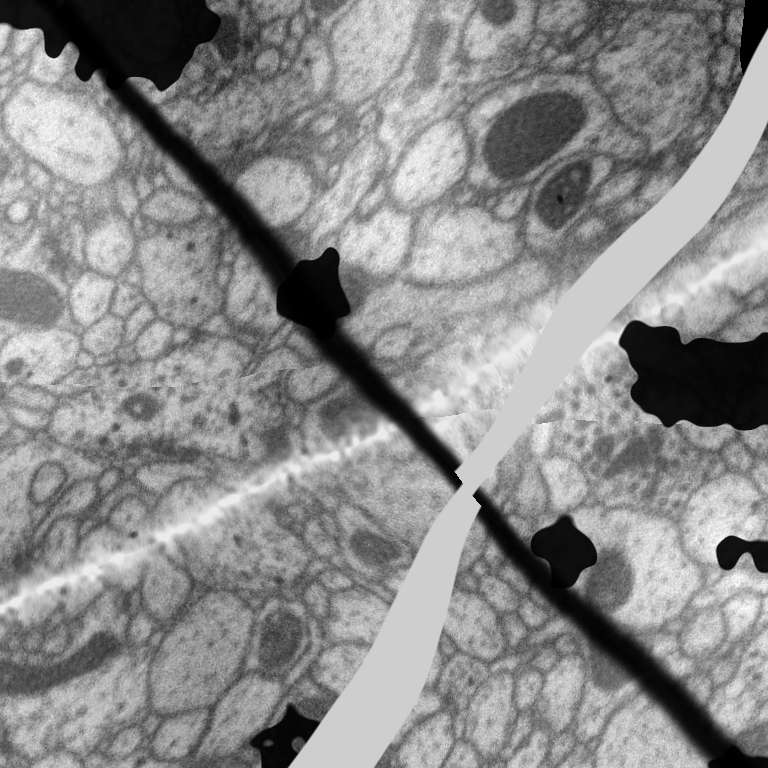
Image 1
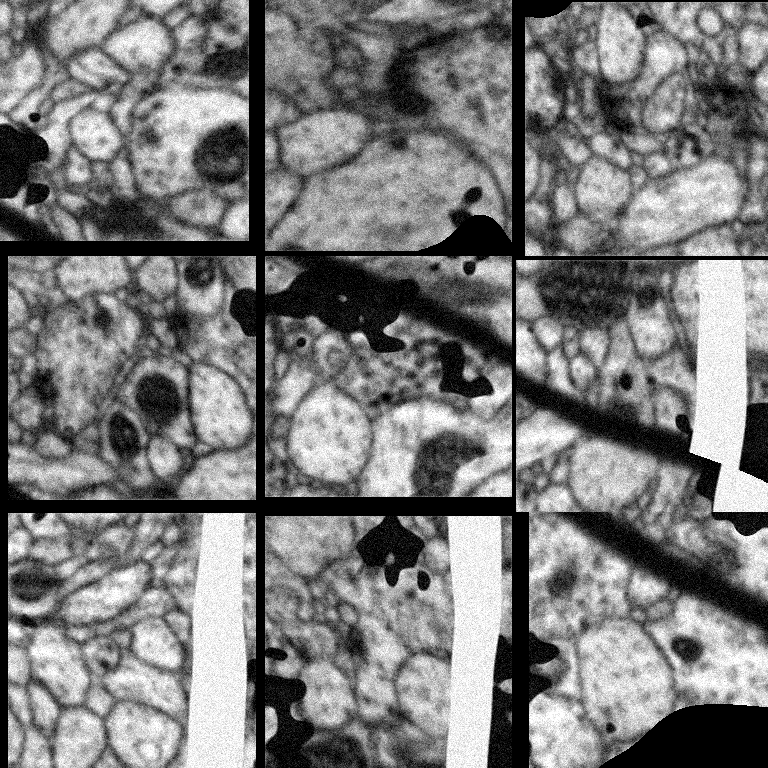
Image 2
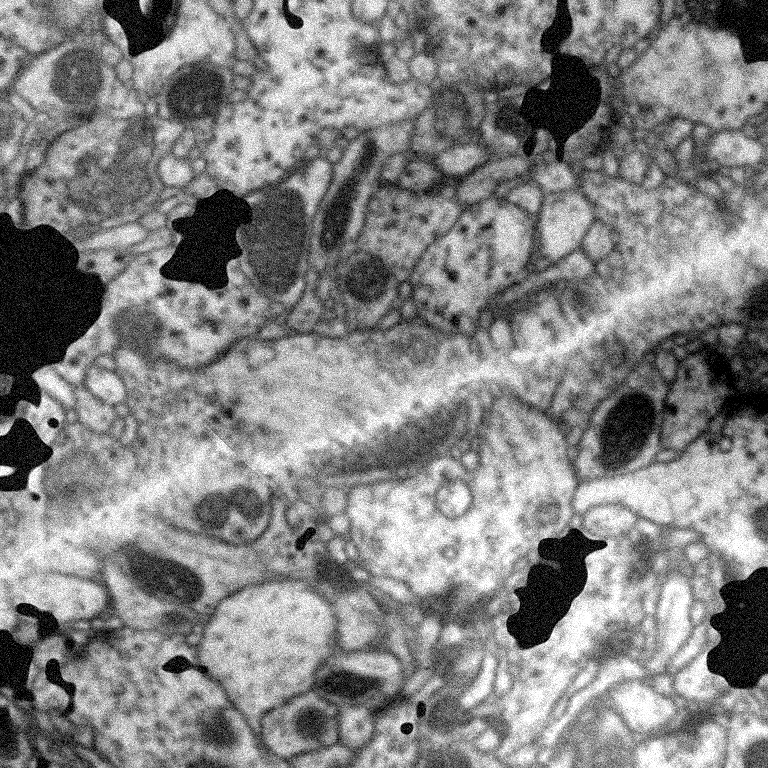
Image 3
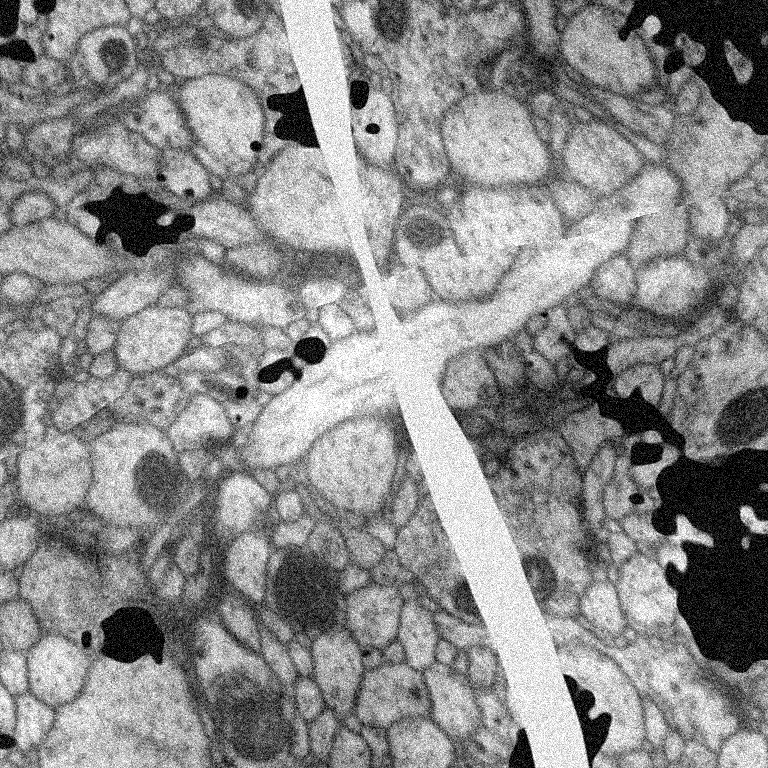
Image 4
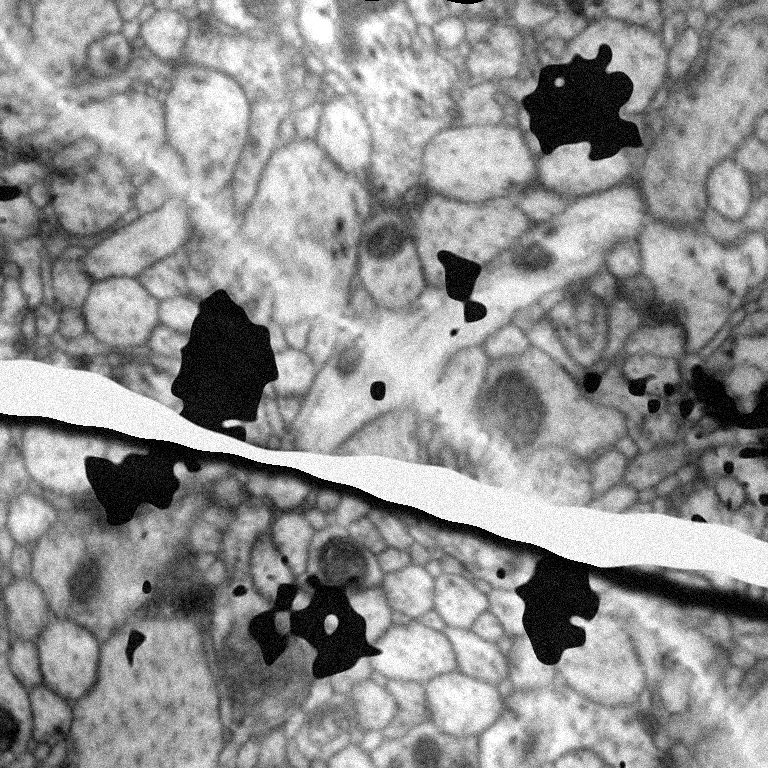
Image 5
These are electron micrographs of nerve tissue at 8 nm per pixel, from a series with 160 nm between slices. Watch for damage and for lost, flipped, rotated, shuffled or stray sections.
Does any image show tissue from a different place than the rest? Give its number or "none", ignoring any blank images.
3

